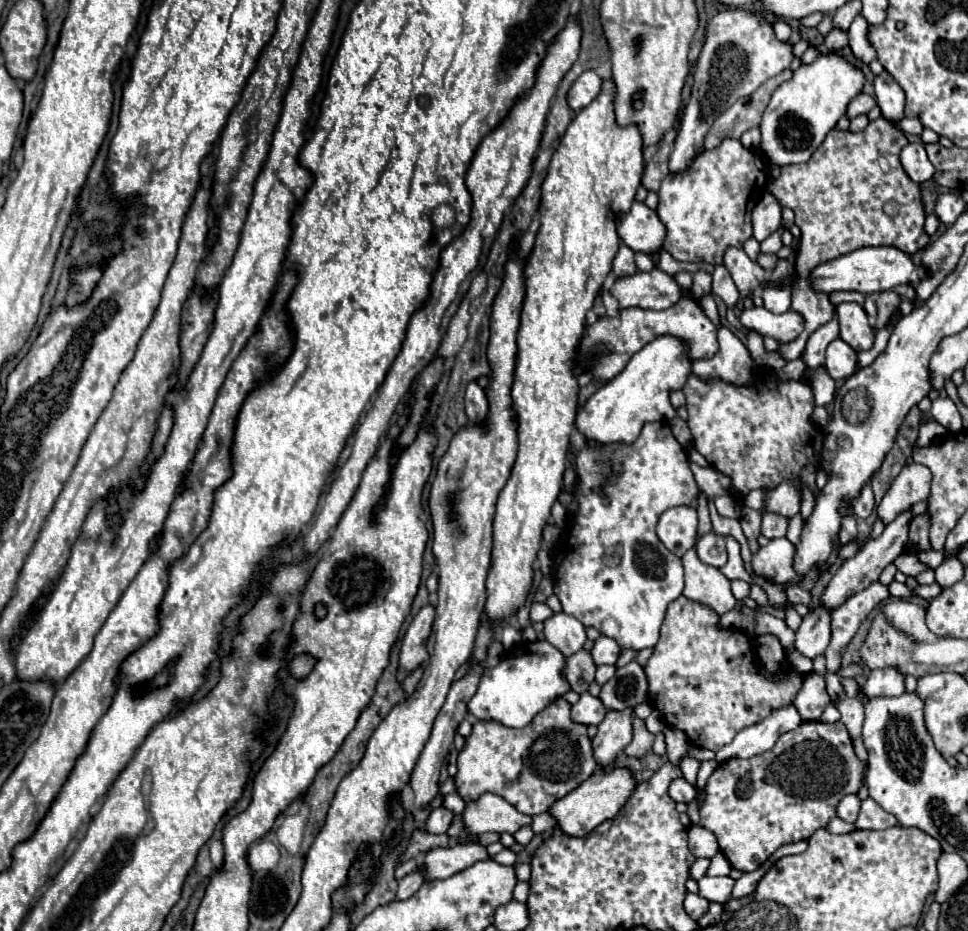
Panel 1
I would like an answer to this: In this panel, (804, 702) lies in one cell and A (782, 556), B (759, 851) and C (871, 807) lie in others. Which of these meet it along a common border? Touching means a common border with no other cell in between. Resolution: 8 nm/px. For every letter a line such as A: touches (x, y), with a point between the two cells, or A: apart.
A: apart
B: touches (810, 720)
C: apart

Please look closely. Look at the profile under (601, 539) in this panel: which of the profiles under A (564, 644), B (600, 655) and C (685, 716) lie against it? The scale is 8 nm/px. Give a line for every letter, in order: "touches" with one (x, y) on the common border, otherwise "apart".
A: touches (574, 617)
B: touches (614, 639)
C: touches (663, 619)

